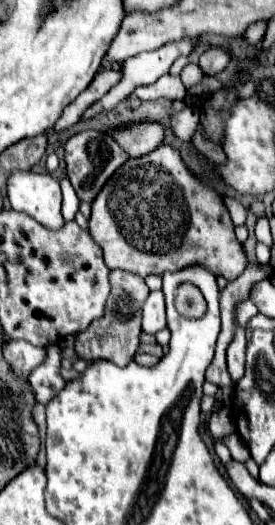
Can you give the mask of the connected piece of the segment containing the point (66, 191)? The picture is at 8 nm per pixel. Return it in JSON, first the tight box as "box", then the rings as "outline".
{"box":[60,170,80,222],"outline":[[[66,170],[62,172],[60,186],[62,186],[62,196],[64,196],[64,200],[62,200],[62,216],[64,216],[66,222],[70,222],[70,220],[74,220],[74,216],[76,216],[76,212],[80,208],[80,200],[74,194],[74,188],[70,186],[70,180],[66,176]]]}

